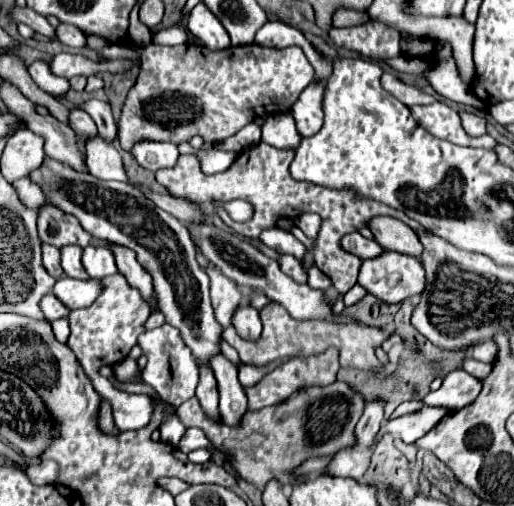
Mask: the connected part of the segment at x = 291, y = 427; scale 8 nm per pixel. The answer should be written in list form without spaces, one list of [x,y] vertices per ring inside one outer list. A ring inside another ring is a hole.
[[[336,380],[328,386],[312,386],[294,392],[288,400],[280,402],[274,408],[274,414],[271,407],[248,410],[246,420],[242,420],[240,428],[212,424],[212,420],[204,416],[196,398],[178,406],[176,414],[186,428],[200,428],[218,450],[224,450],[238,476],[256,484],[258,488],[264,488],[270,478],[278,478],[282,486],[290,486],[294,478],[290,470],[300,466],[308,456],[336,454],[344,448],[352,448],[356,444],[354,426],[364,412],[364,404],[366,400],[360,392],[356,392],[350,384]],[[272,416],[274,422],[271,422]]]

